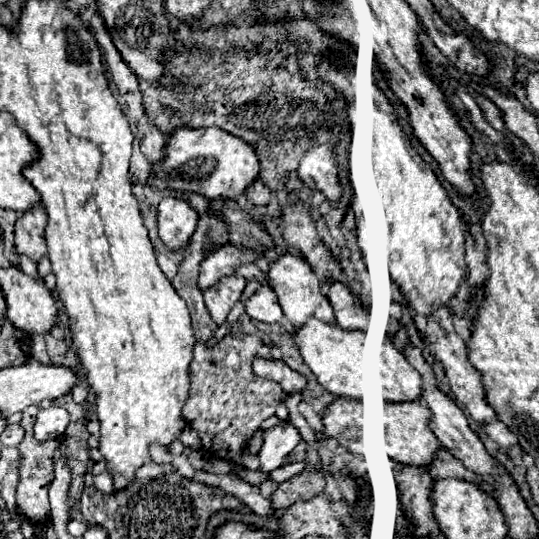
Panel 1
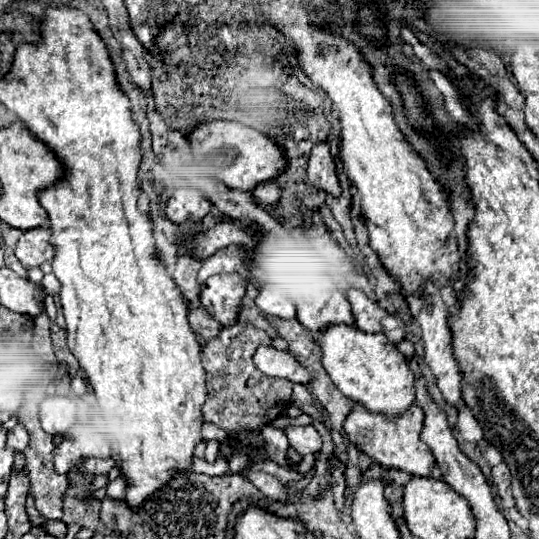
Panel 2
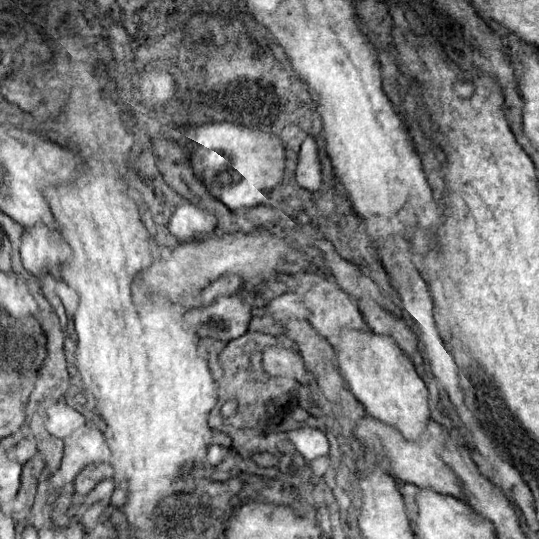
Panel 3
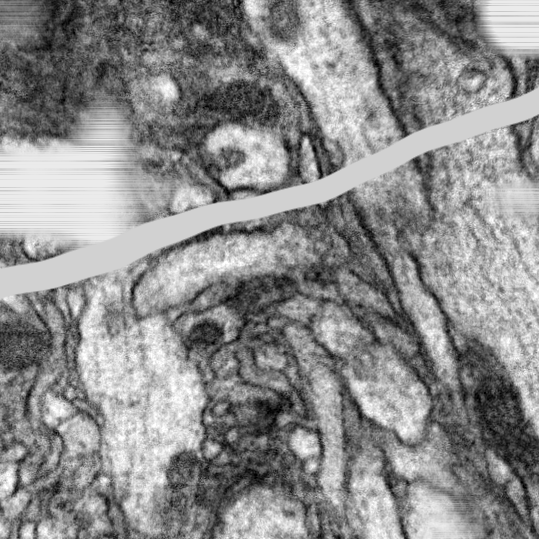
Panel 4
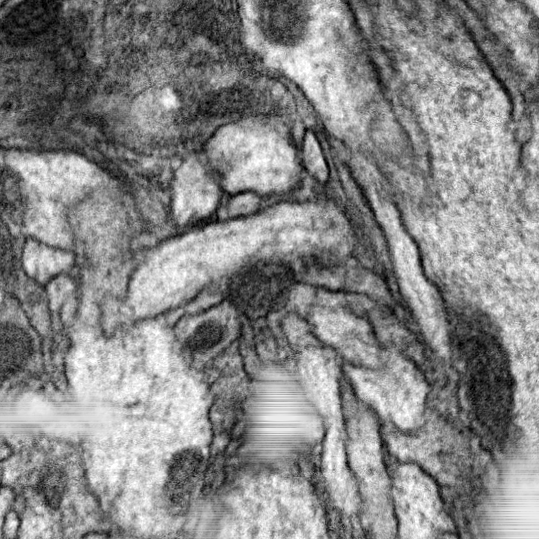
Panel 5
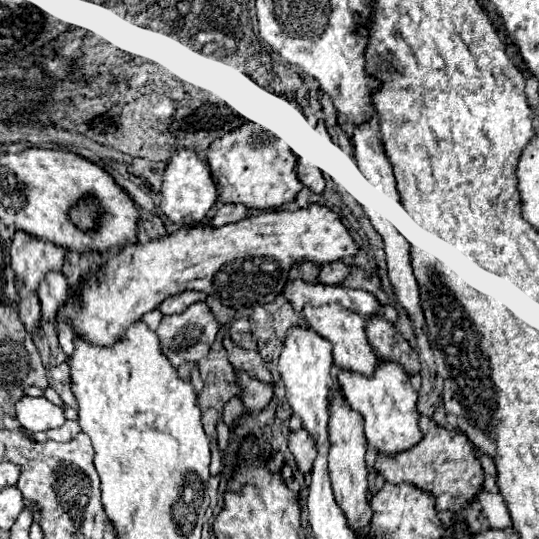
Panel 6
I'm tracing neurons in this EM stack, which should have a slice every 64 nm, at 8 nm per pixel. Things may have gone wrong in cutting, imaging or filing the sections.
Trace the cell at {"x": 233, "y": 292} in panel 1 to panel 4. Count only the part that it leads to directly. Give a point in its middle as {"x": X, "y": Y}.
{"x": 214, "y": 330}

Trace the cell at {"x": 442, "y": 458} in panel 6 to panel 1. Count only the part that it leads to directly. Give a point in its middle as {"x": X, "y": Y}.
{"x": 399, "y": 431}

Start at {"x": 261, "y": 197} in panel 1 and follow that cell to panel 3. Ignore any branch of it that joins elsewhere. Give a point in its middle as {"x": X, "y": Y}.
{"x": 259, "y": 216}

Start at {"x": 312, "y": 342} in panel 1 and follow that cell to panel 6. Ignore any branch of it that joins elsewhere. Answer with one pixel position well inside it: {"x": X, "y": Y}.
{"x": 390, "y": 416}

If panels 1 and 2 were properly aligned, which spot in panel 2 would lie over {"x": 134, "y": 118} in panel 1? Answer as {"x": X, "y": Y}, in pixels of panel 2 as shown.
{"x": 149, "y": 113}

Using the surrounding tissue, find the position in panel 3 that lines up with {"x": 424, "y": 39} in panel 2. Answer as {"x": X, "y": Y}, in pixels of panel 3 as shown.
{"x": 427, "y": 43}

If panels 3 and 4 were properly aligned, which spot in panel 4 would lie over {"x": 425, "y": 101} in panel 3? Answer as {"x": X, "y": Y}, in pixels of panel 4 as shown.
{"x": 427, "y": 96}

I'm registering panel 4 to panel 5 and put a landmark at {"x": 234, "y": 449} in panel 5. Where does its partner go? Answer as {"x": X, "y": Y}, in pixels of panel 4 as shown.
{"x": 227, "y": 457}

